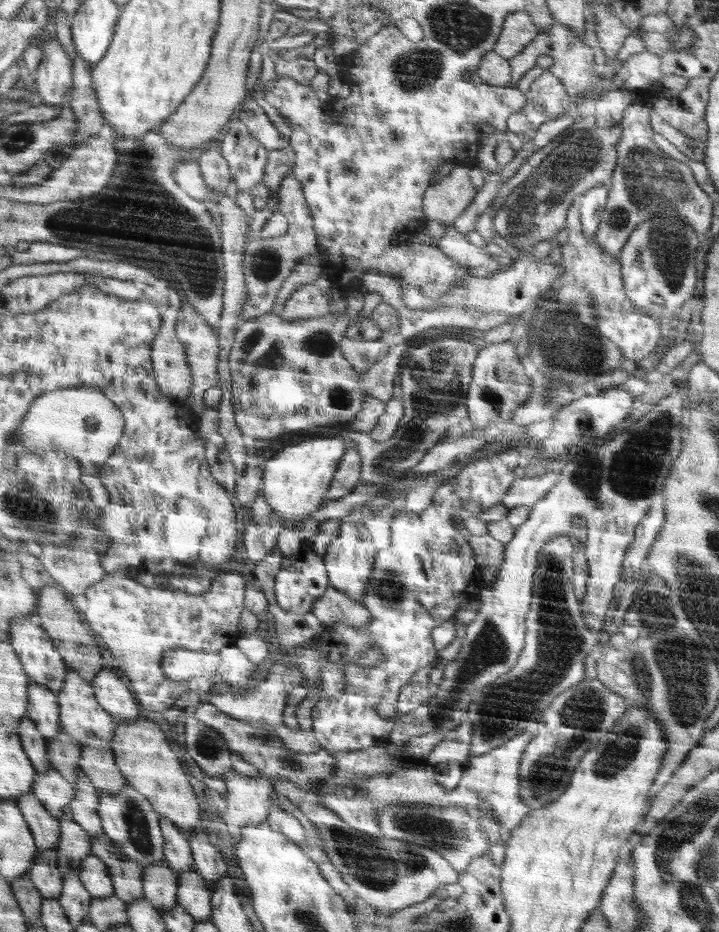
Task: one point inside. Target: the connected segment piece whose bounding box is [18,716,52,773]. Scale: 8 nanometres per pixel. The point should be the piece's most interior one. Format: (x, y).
(34, 740)

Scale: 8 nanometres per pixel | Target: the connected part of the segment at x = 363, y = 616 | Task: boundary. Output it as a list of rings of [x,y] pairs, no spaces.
[[[331,583],[324,594],[313,602],[311,613],[324,626],[345,622],[352,628],[358,629],[371,621],[371,612],[362,602],[356,601],[341,590],[334,588]]]

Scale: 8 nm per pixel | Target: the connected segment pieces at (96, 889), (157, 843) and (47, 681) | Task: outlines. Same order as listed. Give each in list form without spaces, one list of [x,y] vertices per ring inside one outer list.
[[[90,854],[82,860],[78,876],[92,897],[113,896],[113,884],[108,867],[97,856]]]
[[[128,784],[118,794],[103,790],[98,791],[98,816],[103,833],[120,849],[122,854],[129,856],[142,868],[156,864],[165,859],[165,840],[162,833],[159,814],[152,808],[150,801],[140,794],[132,785]]]
[[[36,612],[26,619],[16,619],[12,633],[11,643],[23,660],[24,666],[32,680],[46,685],[46,688],[57,696],[57,692],[62,691],[64,688],[68,668],[67,663],[63,660],[63,655],[58,651],[54,642],[51,640],[48,629],[44,628],[41,614]]]

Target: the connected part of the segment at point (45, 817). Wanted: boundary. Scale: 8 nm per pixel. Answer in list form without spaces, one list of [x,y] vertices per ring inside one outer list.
[[[36,793],[24,795],[17,802],[31,824],[39,849],[54,851],[60,836],[58,818],[48,812],[46,805],[37,797]]]

